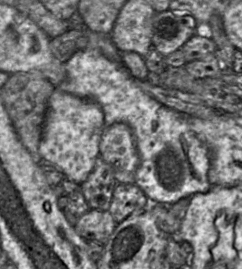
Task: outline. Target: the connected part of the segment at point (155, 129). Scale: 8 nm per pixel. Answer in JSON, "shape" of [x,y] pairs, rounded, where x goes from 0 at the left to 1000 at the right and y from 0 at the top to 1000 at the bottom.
{"shape":[[[347,182],[310,193],[269,230],[269,253],[277,286],[231,320],[244,335],[405,383],[430,428],[434,476],[483,454],[508,454],[541,476],[579,584],[558,680],[624,755],[707,762],[752,736],[785,736],[806,717],[851,717],[880,695],[860,673],[860,632],[872,613],[868,561],[789,483],[781,439],[603,349],[558,309],[558,290],[537,279],[504,230],[450,223],[409,186]]]}

